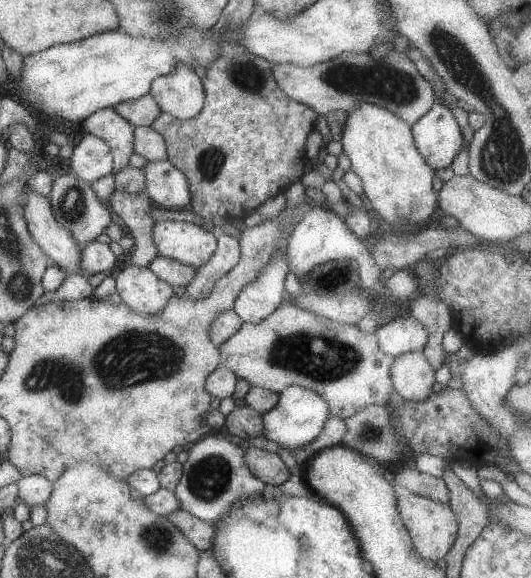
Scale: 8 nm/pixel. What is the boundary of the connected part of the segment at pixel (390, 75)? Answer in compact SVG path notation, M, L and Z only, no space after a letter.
M389 52L382 59L373 59L369 54L342 53L332 60L307 67L292 63L271 64L271 71L279 89L287 97L305 104L319 116L334 109L341 109L341 111L349 113L357 104L370 103L389 110L399 116L406 124L412 126L435 103L430 83L417 72L413 62L406 55L398 55L392 52Z

